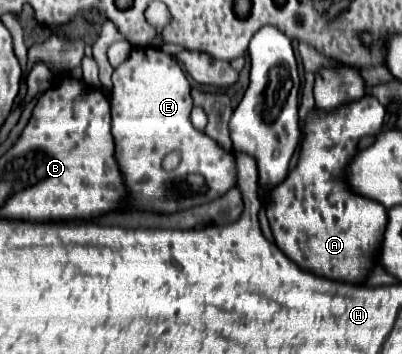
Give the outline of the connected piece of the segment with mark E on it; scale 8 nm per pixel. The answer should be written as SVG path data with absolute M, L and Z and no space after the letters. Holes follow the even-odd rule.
M153 46L133 48L129 58L115 68L113 72L113 100L111 100L111 132L115 138L115 156L119 160L119 168L125 176L125 184L129 188L129 208L145 210L155 214L173 214L181 210L189 210L211 202L223 196L229 188L237 186L237 170L235 170L235 154L223 150L215 140L211 140L205 132L197 132L189 120L193 100L189 94L191 86L181 70L181 66L163 50ZM169 152L181 152L181 164L175 170L163 170L163 158Z

